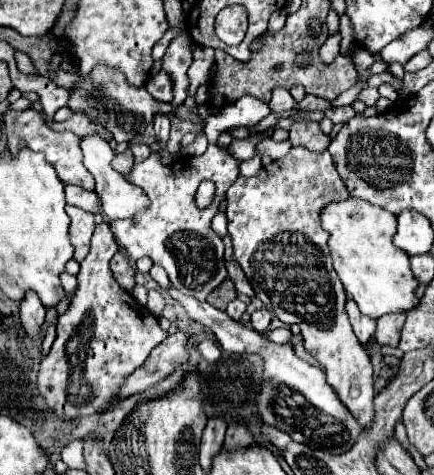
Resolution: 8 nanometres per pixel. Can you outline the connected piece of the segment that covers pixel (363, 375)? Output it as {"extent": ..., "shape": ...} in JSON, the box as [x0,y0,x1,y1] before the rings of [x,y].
{"extent":[227,147,375,429],"shape":[[[293,147],[285,157],[275,159],[273,163],[259,169],[253,177],[239,175],[237,181],[227,189],[227,219],[229,219],[229,235],[233,239],[233,255],[245,277],[249,279],[255,295],[271,309],[281,321],[297,323],[303,335],[303,347],[311,353],[325,369],[327,383],[333,385],[333,391],[341,399],[341,403],[349,409],[361,429],[371,429],[375,407],[373,407],[373,367],[365,347],[359,345],[347,311],[347,293],[343,289],[341,279],[337,277],[331,255],[329,255],[329,233],[321,227],[321,211],[335,201],[345,201],[349,191],[341,181],[329,151],[315,153],[305,147]]]}

